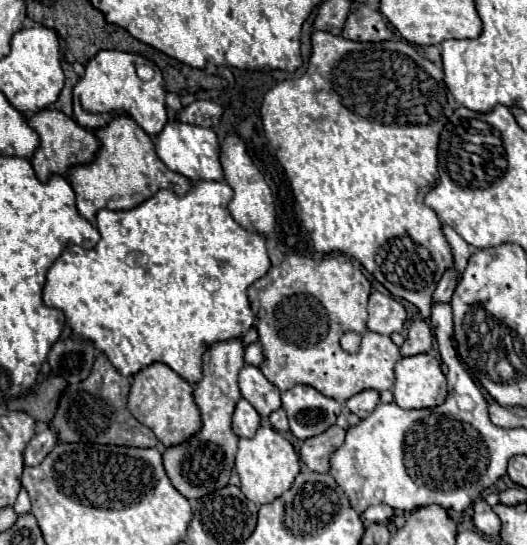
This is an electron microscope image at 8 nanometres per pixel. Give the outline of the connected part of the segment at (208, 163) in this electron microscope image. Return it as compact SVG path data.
M167 122L163 132L155 138L155 152L165 166L189 180L221 180L223 170L219 164L219 140L211 128L193 126L187 122Z

